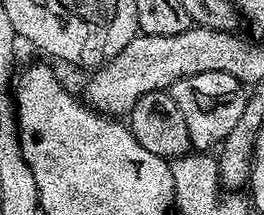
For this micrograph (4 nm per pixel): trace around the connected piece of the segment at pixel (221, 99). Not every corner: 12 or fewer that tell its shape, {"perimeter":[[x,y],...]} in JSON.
{"perimeter":[[217,71],[182,77],[170,94],[193,148],[219,148],[248,100]]}

